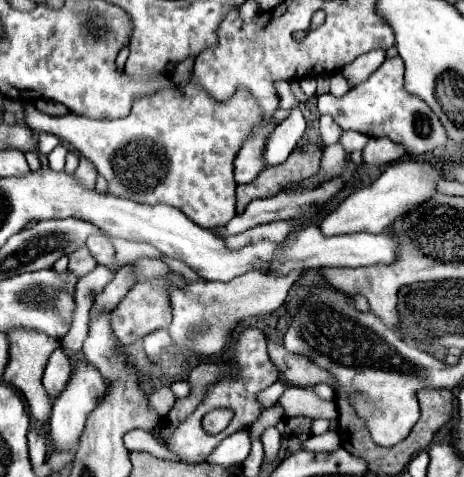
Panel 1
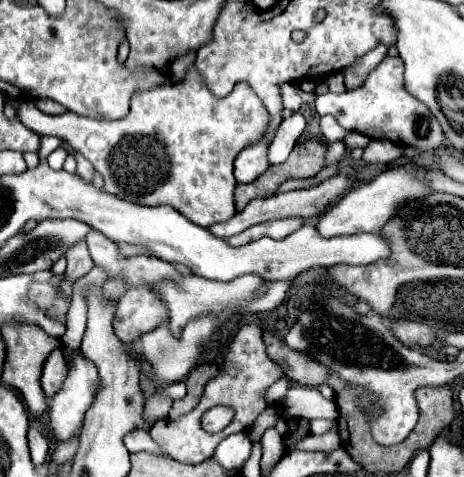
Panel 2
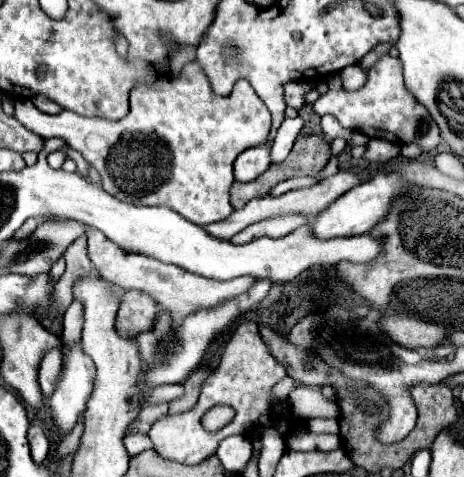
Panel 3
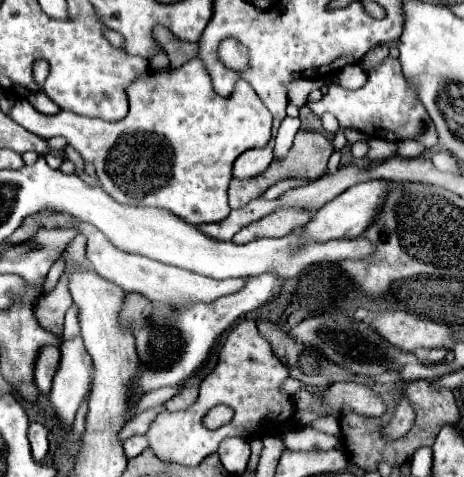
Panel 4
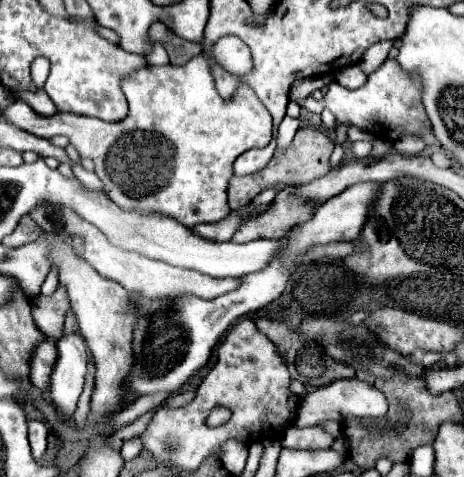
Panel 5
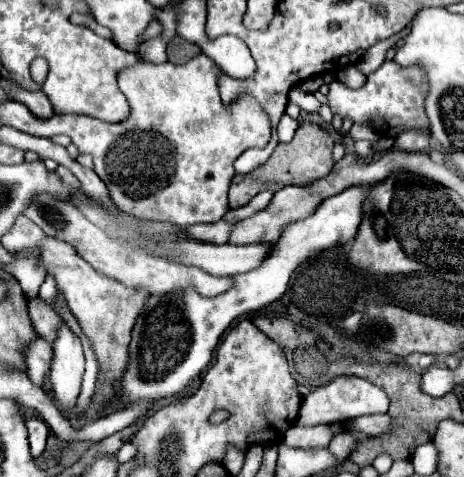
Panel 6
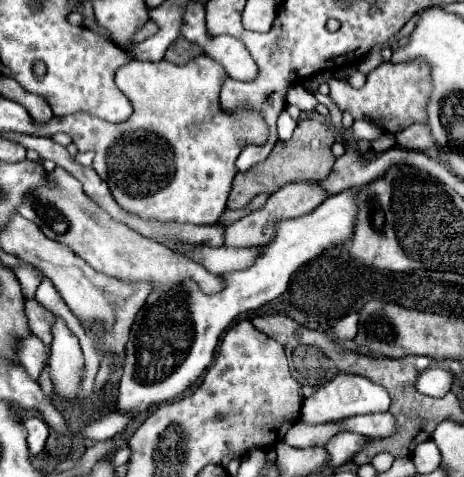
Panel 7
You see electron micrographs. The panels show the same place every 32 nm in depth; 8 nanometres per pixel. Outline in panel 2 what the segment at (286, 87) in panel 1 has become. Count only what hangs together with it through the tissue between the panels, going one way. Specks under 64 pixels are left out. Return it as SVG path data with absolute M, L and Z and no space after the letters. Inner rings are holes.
M282 84L280 88L282 88L282 96L284 96L284 108L298 110L302 106L300 88L296 84Z

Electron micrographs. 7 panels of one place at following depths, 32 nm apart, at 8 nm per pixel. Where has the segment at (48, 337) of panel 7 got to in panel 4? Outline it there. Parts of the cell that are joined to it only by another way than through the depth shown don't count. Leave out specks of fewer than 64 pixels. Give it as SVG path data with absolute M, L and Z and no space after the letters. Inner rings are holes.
M60 278L60 282L50 294L40 296L36 300L34 316L46 332L54 334L56 338L62 338L64 314L70 306L72 306L72 298L68 296L68 284L64 284L64 278Z

